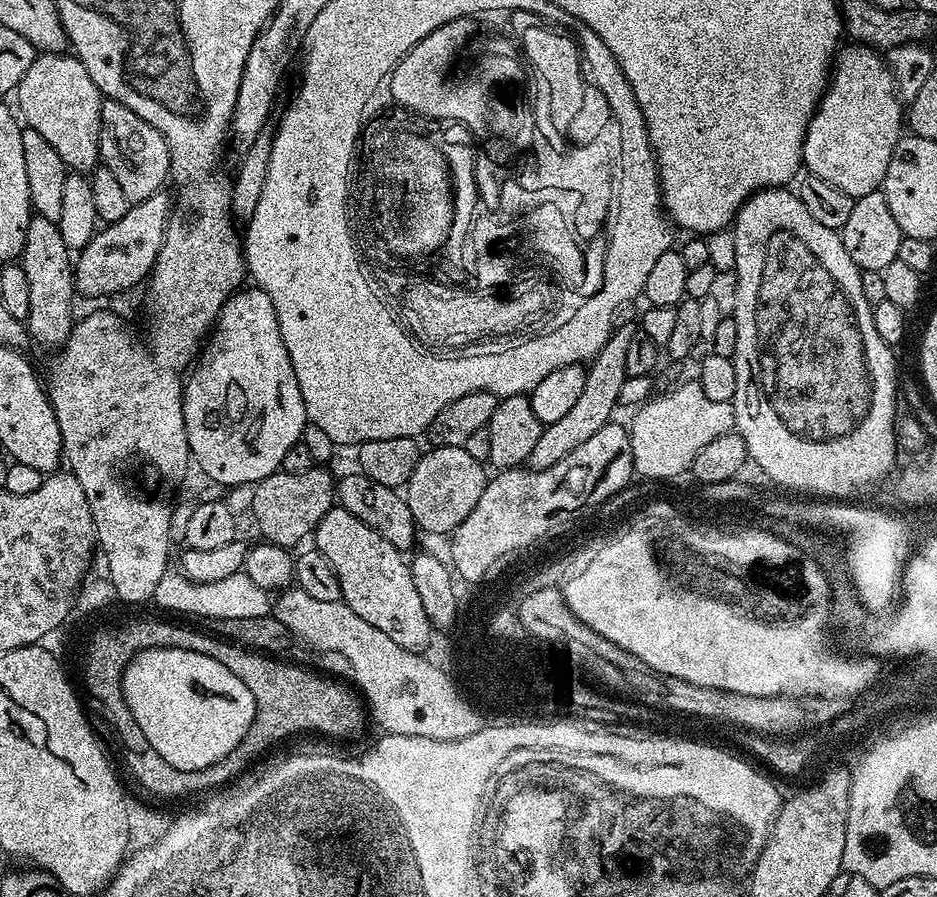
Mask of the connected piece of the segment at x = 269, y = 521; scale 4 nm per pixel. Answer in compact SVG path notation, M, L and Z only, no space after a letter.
M314 466L306 470L306 474L286 474L285 472L275 472L270 474L259 484L251 489L252 492L252 516L256 519L256 528L261 532L263 539L278 547L295 549L295 544L300 544L304 539L311 537L316 531L316 527L322 522L322 518L337 503L336 486L337 481L332 480L328 473L329 469L324 466Z

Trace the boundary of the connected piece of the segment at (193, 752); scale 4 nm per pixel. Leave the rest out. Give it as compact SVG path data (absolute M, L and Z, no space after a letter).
M143 648L140 652L137 652L132 657L131 662L124 667L124 697L126 698L126 706L130 706L130 714L134 714L134 722L138 722L138 726L142 729L142 734L146 734L146 742L149 749L157 752L166 762L170 762L170 766L174 766L177 770L186 770L187 772L201 772L203 768L215 768L218 761L228 757L243 742L257 716L254 694L242 682L241 678L232 674L220 660L215 660L213 656L208 656L204 652L195 652L194 650Z

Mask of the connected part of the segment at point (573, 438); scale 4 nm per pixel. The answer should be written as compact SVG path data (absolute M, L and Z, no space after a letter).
M622 324L613 331L612 337L604 343L602 350L598 350L598 354L587 365L586 386L578 402L574 402L570 414L566 414L566 418L558 418L558 422L547 425L542 438L538 438L538 443L534 445L534 450L530 450L527 467L531 471L537 472L546 470L550 466L558 466L558 462L562 462L566 454L578 450L582 442L587 442L593 434L598 434L598 430L602 430L602 426L606 426L613 419L612 411L620 404L622 382L626 382L629 376L626 370L626 353L630 342L637 334L637 329L633 325L631 328L628 324Z

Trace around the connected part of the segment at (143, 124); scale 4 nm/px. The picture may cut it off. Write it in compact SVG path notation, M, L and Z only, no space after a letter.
M105 99L100 106L100 159L103 167L117 176L129 205L142 202L150 198L150 194L161 191L172 170L166 138L162 138L150 122L138 118L134 110L126 110L122 102L110 99Z

